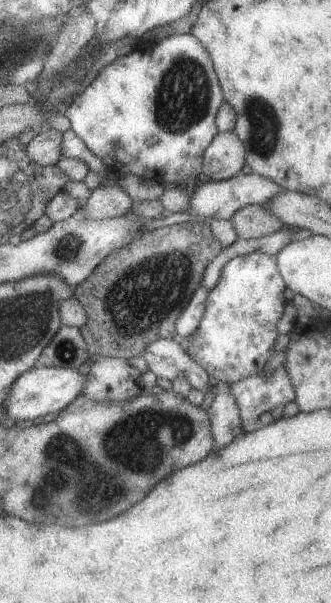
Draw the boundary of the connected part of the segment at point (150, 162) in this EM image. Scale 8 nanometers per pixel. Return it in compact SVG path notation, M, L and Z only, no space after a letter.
M190 32L169 36L146 52L129 52L100 69L94 80L64 110L64 115L70 120L74 132L111 170L119 175L119 171L134 160L145 166L146 174L156 176L165 188L182 186L203 172L205 152L220 134L217 120L224 102L224 89L212 55Z

